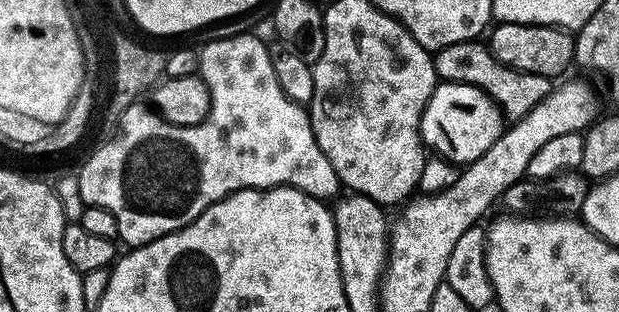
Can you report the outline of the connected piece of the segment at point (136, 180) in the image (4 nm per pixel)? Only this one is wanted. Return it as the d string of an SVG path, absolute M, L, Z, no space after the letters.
M230 35L227 39L212 40L206 48L201 48L200 51L200 74L210 90L210 112L204 122L191 127L172 125L168 120L162 118L153 106L147 105L145 107L145 102L139 101L122 112L117 120L117 123L119 122L117 135L112 136L99 151L94 151L87 157L86 164L82 167L82 172L77 172L76 175L80 185L80 197L83 204L87 207L108 209L108 213L112 213L112 217L116 217L118 239L121 242L126 242L125 246L127 248L143 247L146 243L151 243L168 233L187 227L189 223L196 221L196 217L200 217L200 213L204 213L204 209L208 209L213 203L223 199L225 195L231 195L237 191L246 191L250 187L259 189L268 187L299 187L306 194L323 201L329 199L328 197L334 194L334 196L339 194L339 192L337 193L337 191L340 191L338 174L336 169L332 169L328 157L324 157L324 153L316 141L314 130L310 124L309 110L303 104L289 99L284 93L284 89L280 89L280 81L276 81L276 73L272 73L270 52L271 50L265 47L254 35Z

